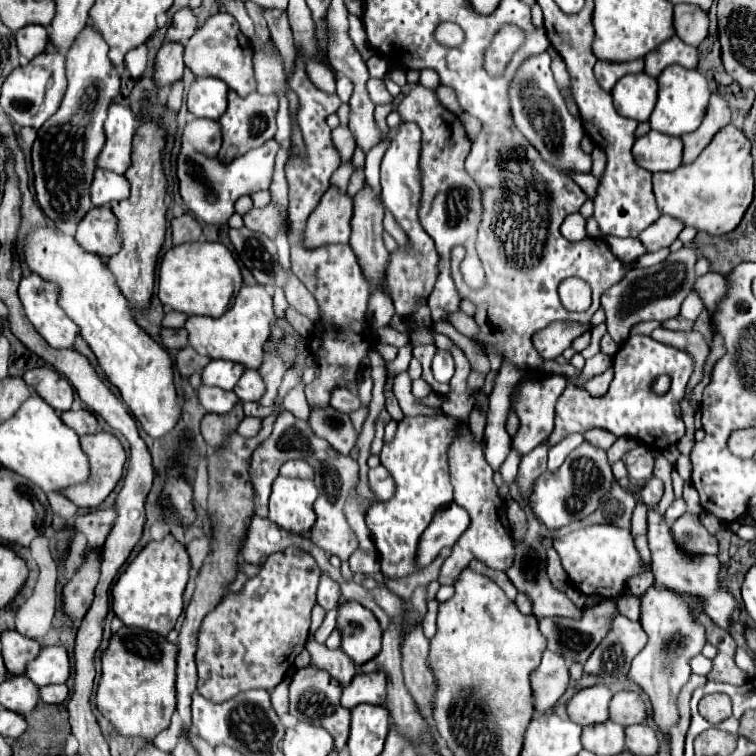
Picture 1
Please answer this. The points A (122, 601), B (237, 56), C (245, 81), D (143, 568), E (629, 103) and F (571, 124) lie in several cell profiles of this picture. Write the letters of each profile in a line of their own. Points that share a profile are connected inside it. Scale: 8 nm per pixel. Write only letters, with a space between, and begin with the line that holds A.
A D
B C
E
F

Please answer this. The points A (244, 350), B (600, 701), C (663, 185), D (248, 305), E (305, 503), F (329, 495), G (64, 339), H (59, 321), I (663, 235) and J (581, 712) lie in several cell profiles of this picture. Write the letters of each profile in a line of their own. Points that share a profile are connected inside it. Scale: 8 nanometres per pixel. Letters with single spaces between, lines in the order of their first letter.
A D
B J
C
E
F
G H
I

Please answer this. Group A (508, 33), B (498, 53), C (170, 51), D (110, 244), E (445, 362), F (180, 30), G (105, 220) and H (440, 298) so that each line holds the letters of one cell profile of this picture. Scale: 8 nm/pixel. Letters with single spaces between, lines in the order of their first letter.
A B
C
D G
E
F
H

